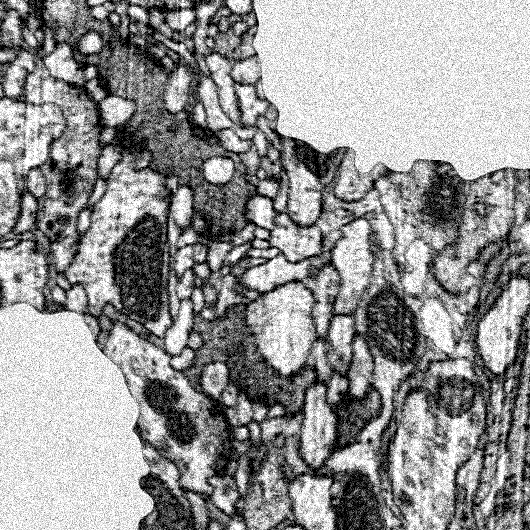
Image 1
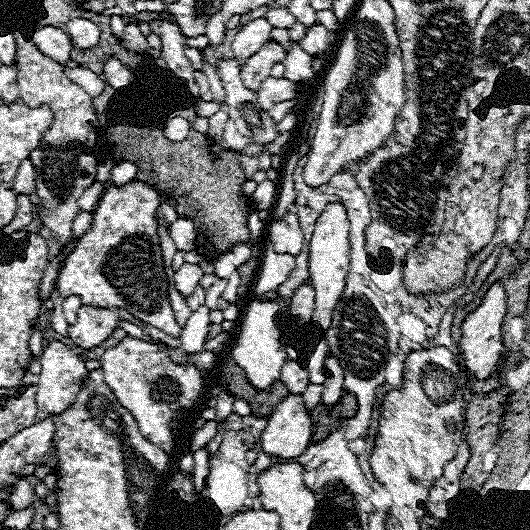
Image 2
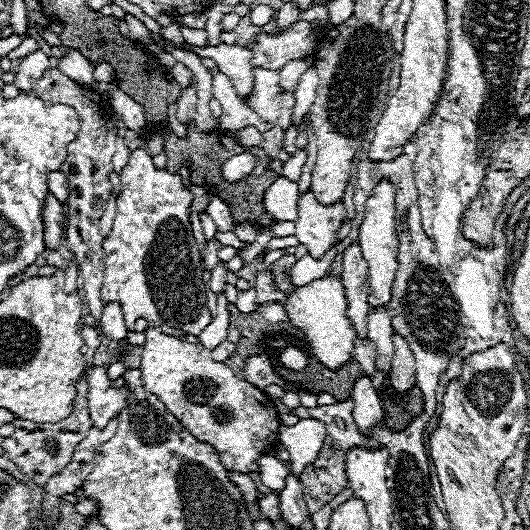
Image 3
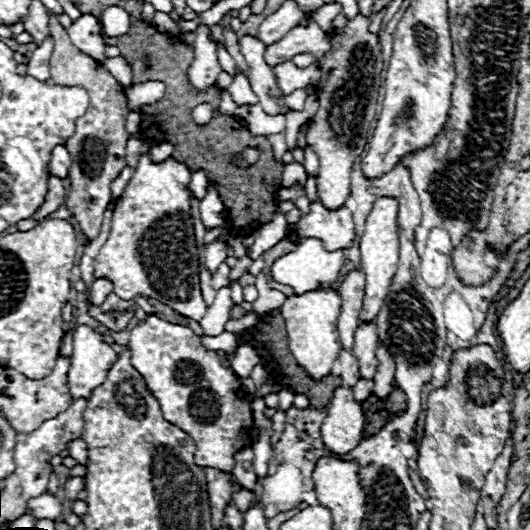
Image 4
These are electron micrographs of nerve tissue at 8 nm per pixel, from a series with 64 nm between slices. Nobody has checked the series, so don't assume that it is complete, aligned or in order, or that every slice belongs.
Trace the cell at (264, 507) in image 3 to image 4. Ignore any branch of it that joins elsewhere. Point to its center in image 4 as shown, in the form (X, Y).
(234, 519)

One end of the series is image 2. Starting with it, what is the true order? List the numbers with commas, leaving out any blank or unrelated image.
2, 4, 1, 3

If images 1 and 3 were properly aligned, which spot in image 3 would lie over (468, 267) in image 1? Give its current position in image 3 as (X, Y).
(497, 226)

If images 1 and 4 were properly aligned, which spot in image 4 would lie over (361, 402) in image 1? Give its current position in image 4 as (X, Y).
(384, 398)

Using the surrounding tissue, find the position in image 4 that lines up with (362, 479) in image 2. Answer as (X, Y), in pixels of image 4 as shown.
(414, 477)

